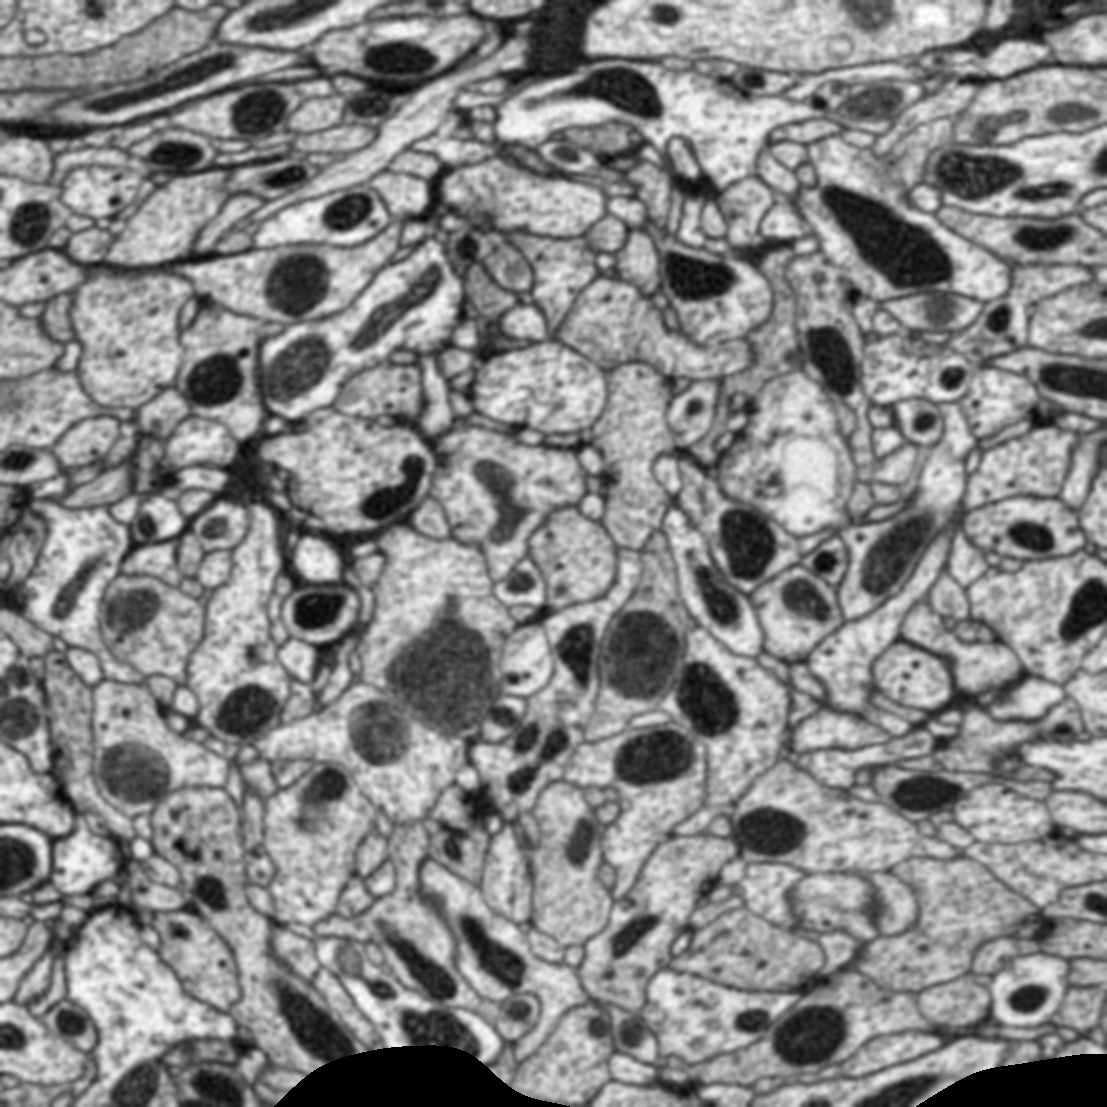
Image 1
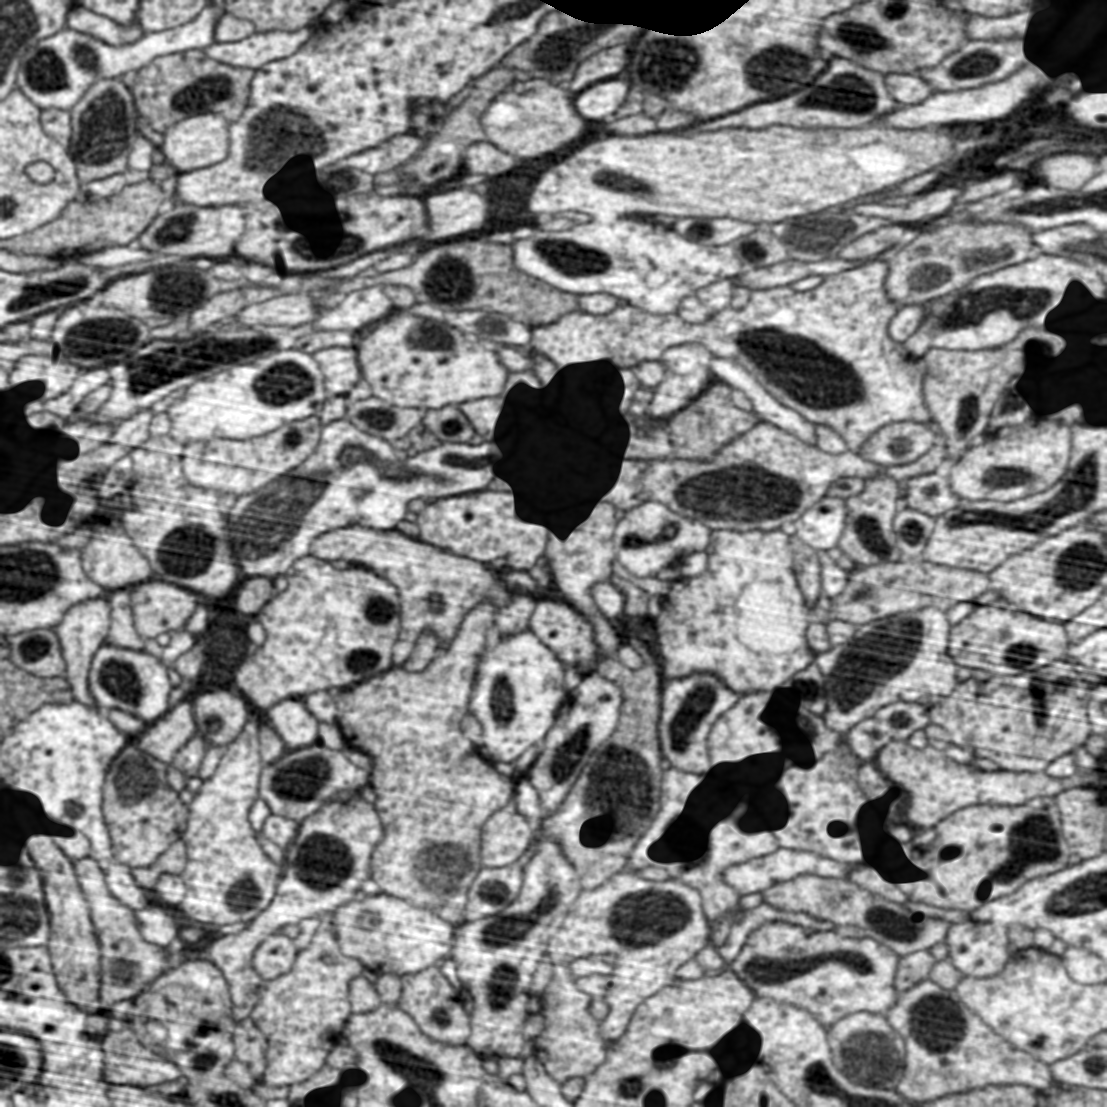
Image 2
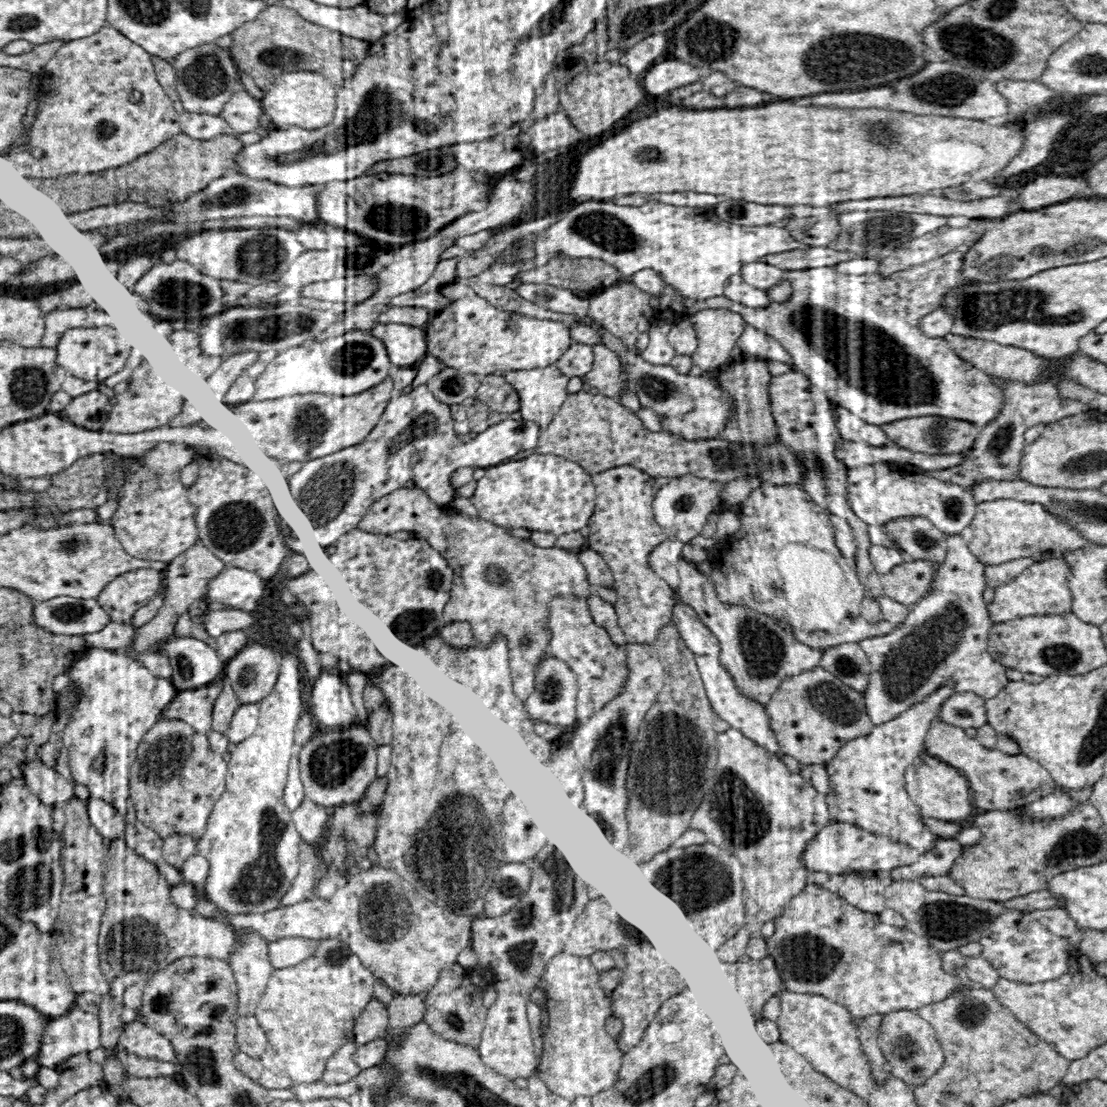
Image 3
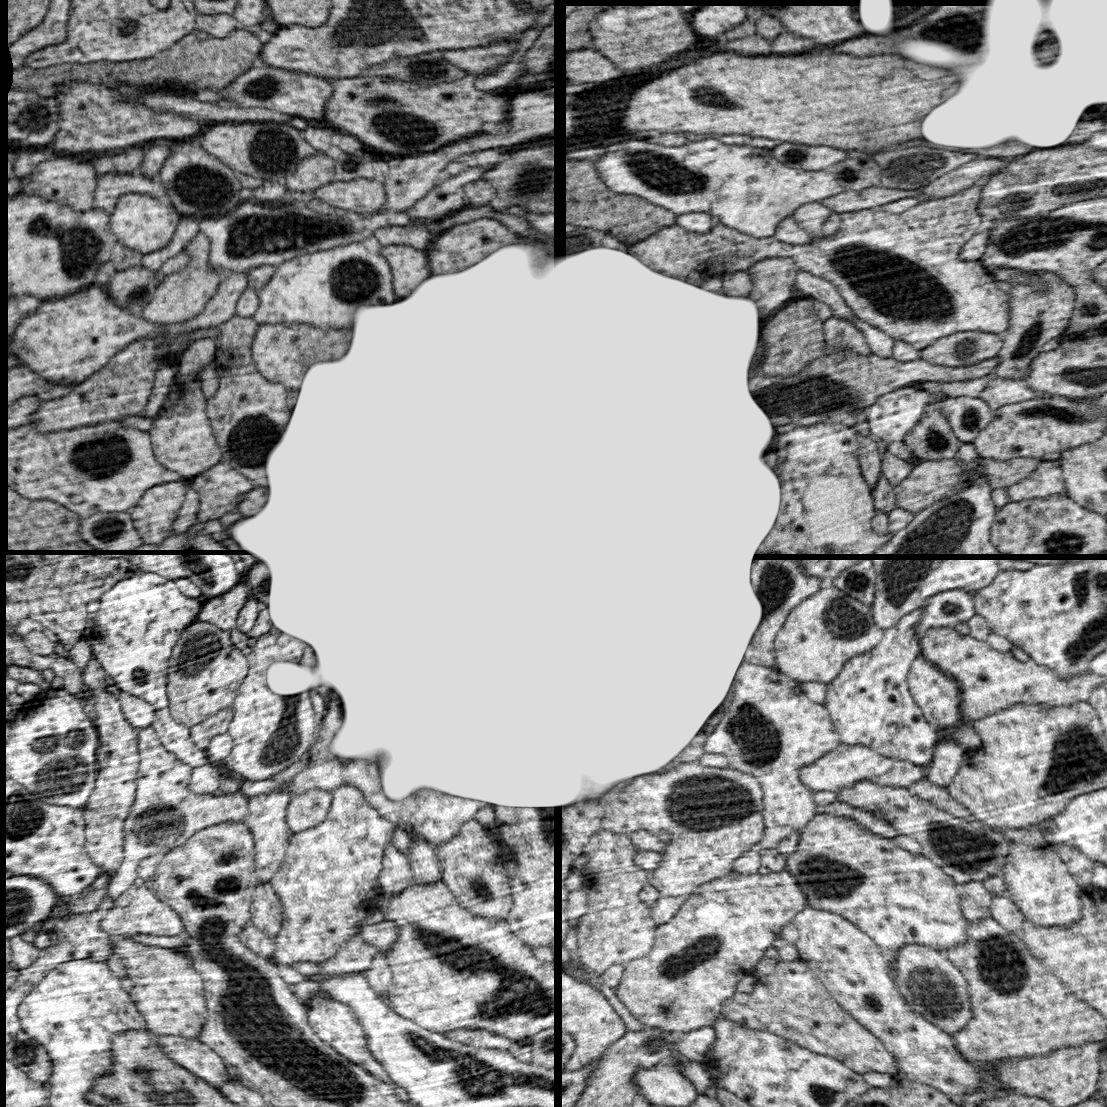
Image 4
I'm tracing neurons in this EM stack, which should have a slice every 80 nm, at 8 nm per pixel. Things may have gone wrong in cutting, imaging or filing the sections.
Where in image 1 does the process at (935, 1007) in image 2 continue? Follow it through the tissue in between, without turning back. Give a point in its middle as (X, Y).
(967, 909)

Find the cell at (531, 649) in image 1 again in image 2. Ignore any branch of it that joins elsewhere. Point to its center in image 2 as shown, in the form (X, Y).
(507, 836)

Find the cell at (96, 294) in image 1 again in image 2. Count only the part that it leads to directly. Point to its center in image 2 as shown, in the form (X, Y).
(110, 558)

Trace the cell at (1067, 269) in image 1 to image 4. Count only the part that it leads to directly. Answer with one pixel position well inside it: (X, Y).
(1040, 317)

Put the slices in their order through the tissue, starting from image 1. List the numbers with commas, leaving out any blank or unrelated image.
1, 3, 4, 2

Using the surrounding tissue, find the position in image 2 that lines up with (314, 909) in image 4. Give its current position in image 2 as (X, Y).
(293, 1040)

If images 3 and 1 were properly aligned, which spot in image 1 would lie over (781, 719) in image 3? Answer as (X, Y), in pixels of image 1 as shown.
(754, 617)

